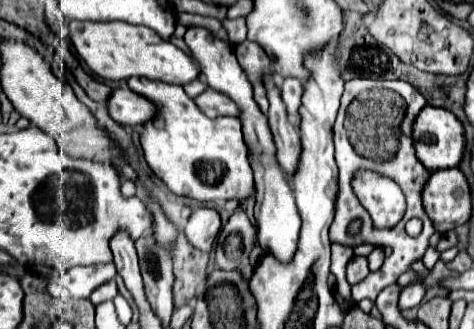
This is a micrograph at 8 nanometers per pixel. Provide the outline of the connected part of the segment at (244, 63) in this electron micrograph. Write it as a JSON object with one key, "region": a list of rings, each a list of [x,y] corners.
{"region":[[[243,41],[241,45],[235,47],[235,55],[237,55],[243,71],[247,73],[249,81],[253,83],[255,101],[257,101],[259,109],[263,113],[267,113],[269,103],[267,103],[267,97],[265,97],[265,87],[261,85],[261,77],[271,71],[271,61],[269,61],[267,53],[261,49],[261,45],[251,43],[251,41]]]}

